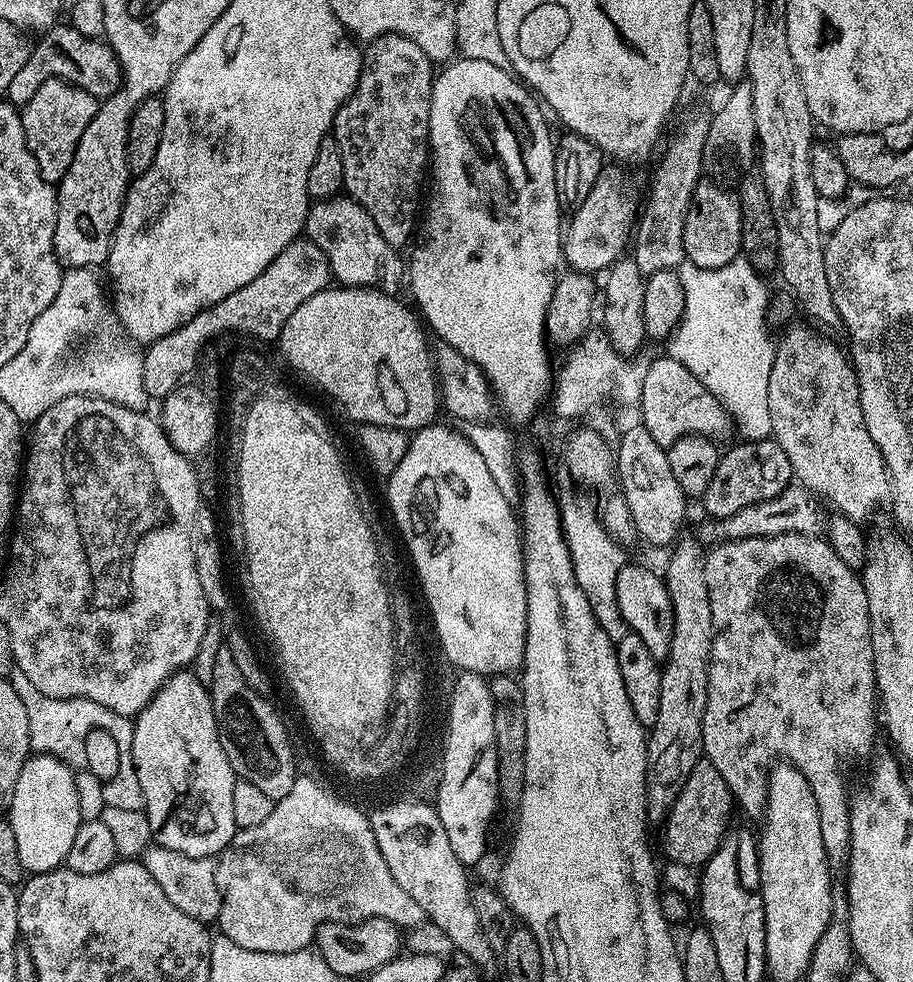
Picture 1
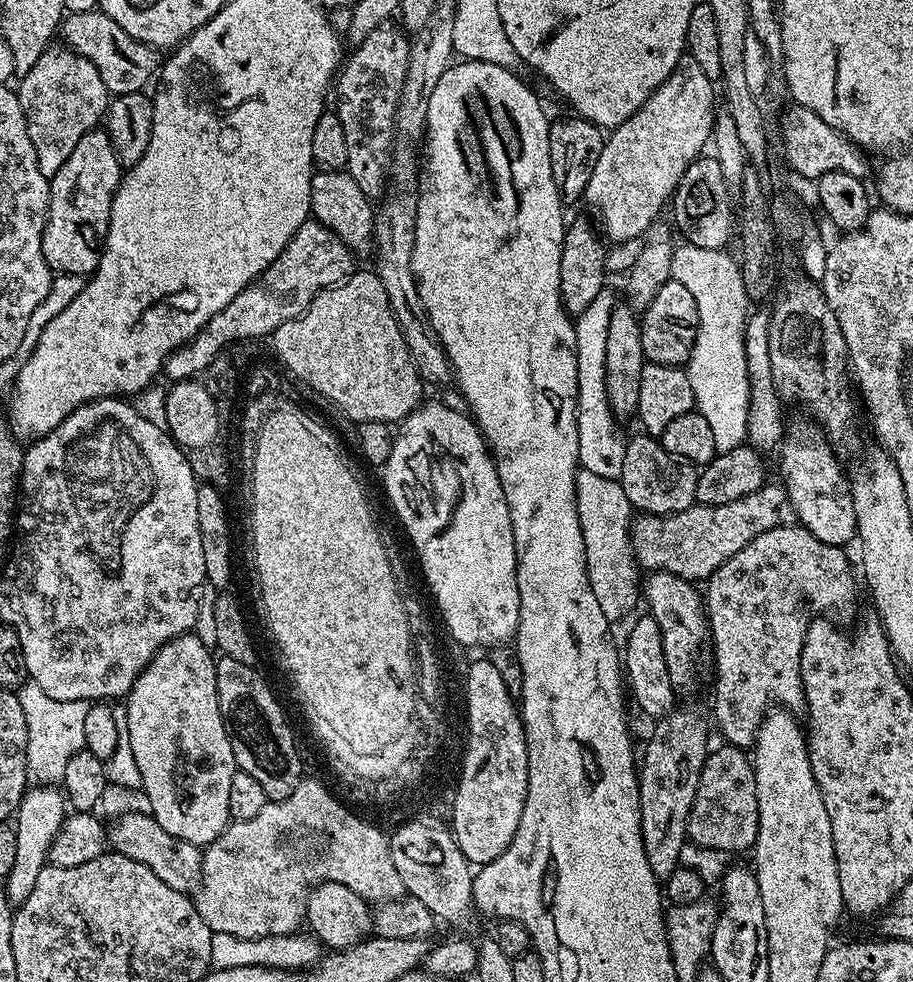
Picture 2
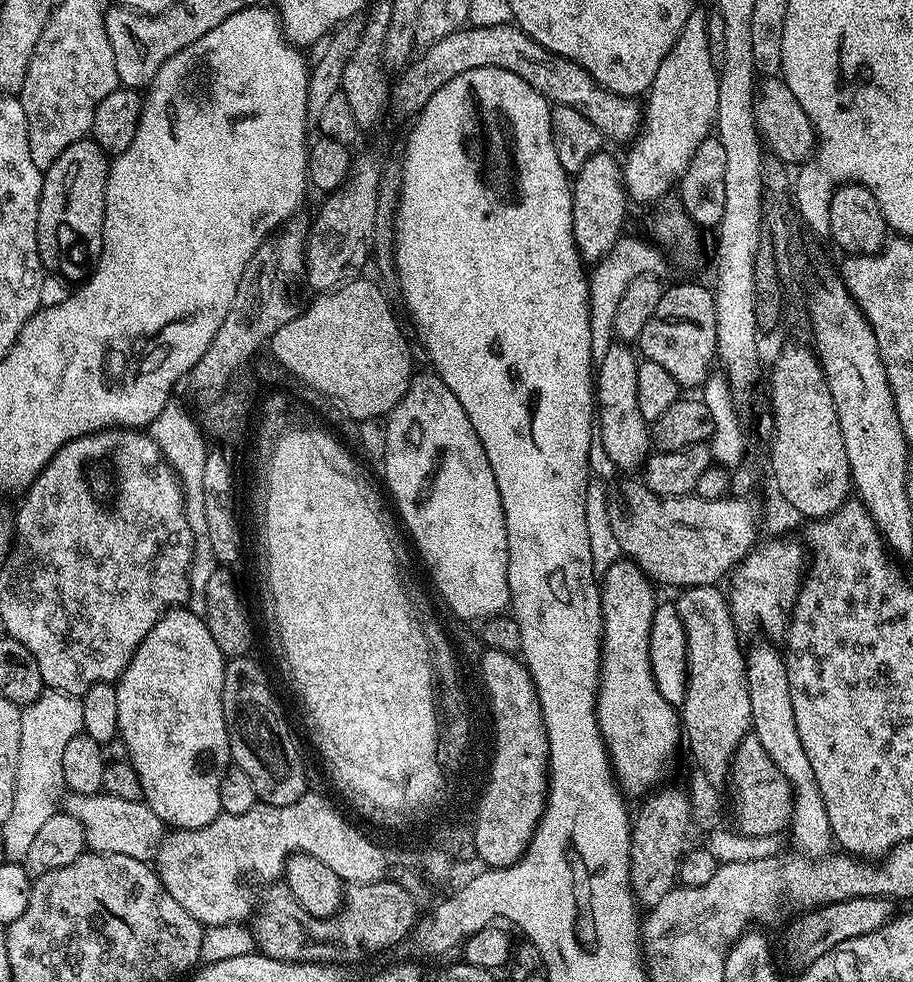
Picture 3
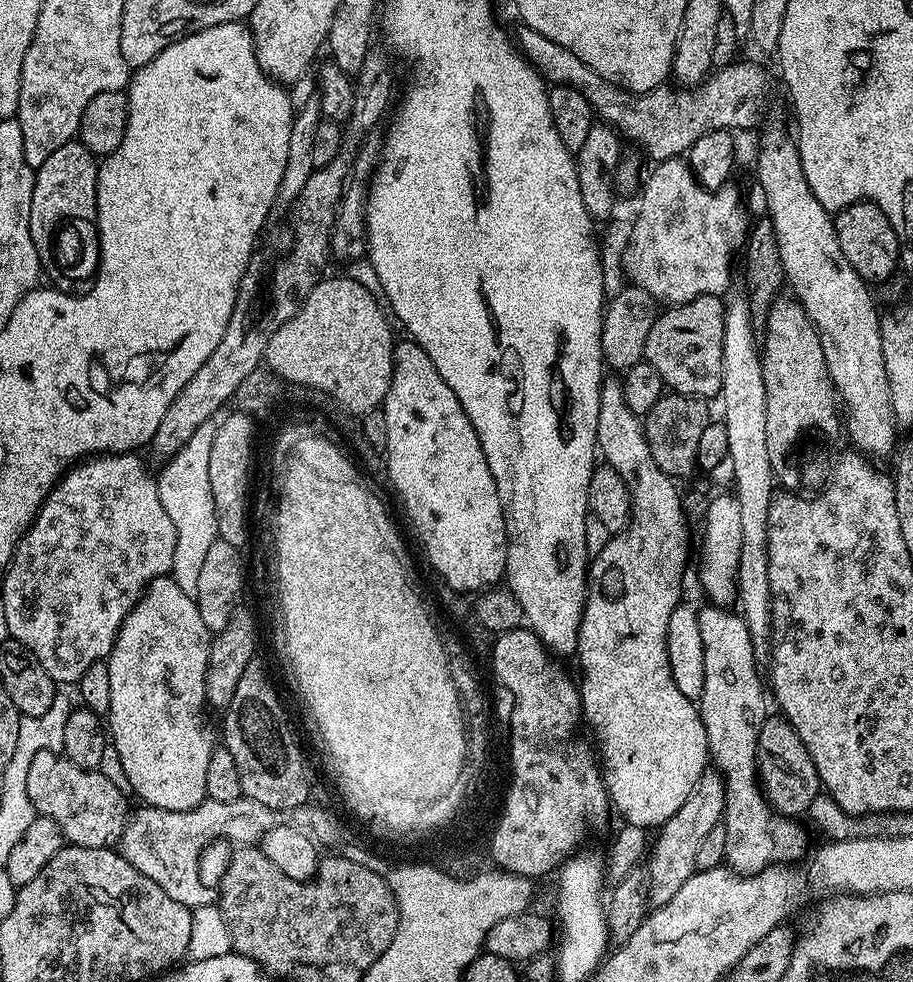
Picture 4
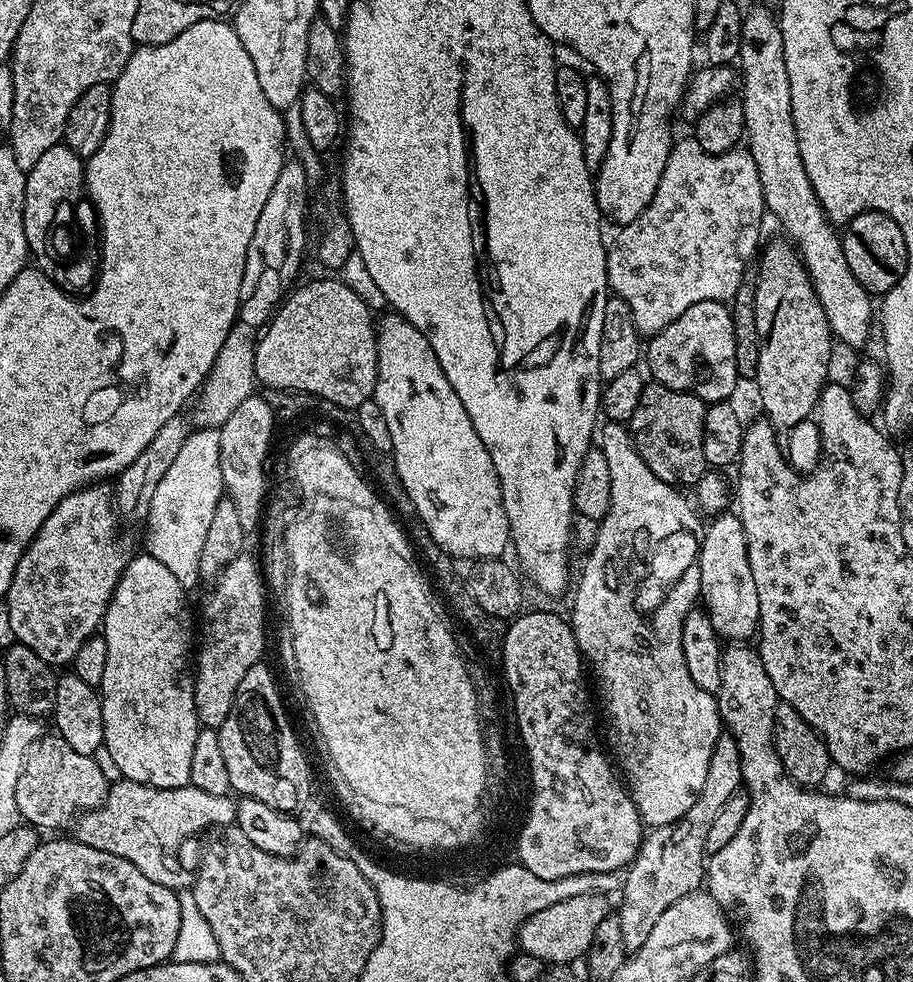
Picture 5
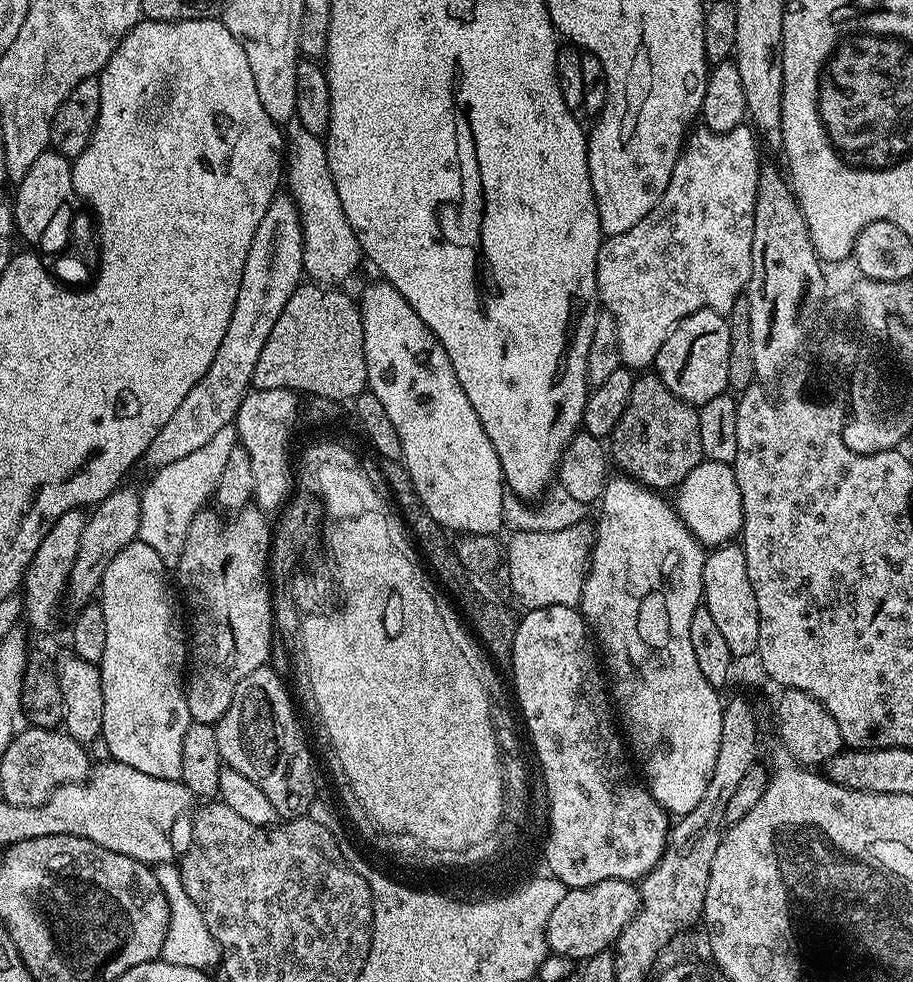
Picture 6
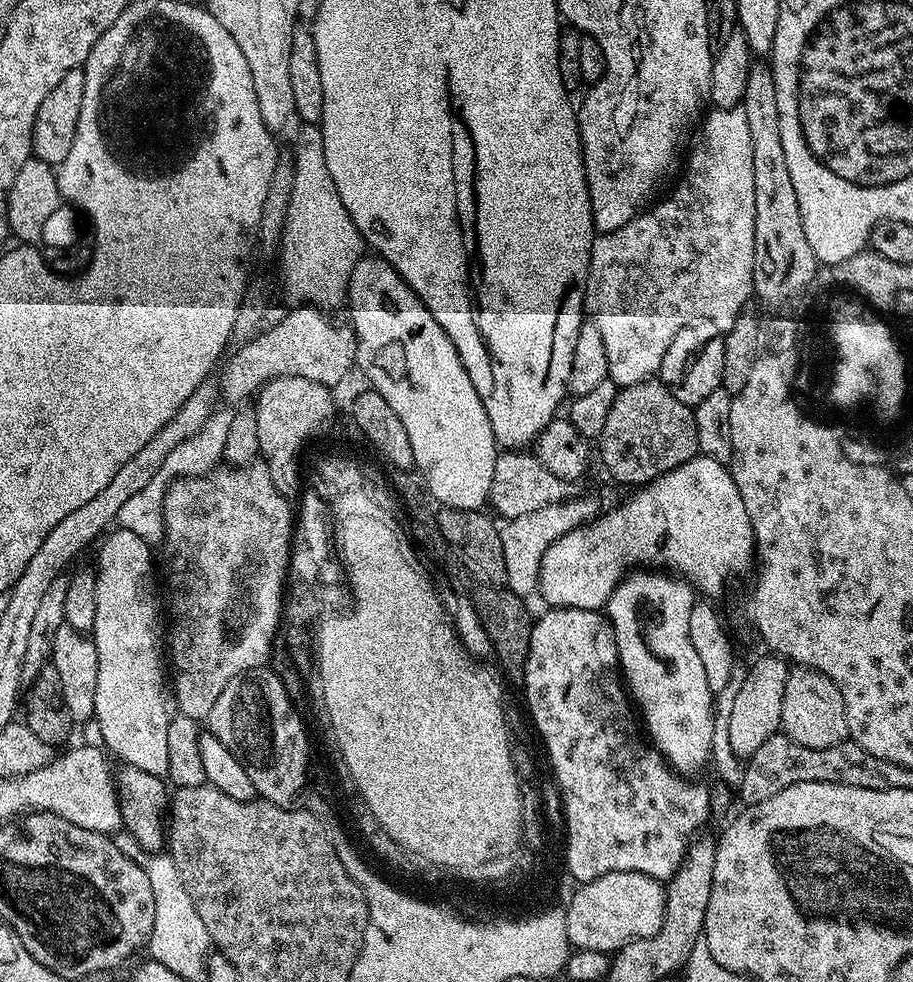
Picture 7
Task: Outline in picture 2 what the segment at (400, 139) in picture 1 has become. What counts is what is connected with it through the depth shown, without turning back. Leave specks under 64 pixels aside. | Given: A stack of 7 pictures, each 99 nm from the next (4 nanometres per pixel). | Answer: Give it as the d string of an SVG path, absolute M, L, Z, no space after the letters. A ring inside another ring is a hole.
M389 22L378 26L366 42L355 45L351 49L352 57L349 60L347 57L334 84L334 92L340 95L340 105L335 105L334 111L346 130L346 170L358 182L362 194L370 198L379 197L385 191L390 176L396 115L407 78L410 44L407 39L404 41L405 33L394 25Z

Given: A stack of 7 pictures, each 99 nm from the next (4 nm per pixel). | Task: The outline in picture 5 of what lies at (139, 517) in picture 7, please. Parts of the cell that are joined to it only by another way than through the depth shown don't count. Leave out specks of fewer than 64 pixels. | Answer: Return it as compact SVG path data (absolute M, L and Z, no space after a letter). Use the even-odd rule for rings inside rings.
M216 428L197 429L189 436L174 458L165 477L158 482L150 504L150 514L144 521L148 527L145 551L158 559L174 575L186 592L202 577L200 560L211 519L218 502L224 498L221 470L221 434Z

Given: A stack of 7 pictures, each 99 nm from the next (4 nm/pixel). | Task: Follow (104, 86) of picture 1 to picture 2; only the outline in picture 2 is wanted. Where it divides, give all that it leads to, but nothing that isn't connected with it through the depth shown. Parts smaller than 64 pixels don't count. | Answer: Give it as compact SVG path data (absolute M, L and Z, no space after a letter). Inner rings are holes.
M97 10L65 15L62 32L68 35L68 42L73 49L87 57L90 62L94 62L98 74L102 74L102 82L106 82L106 90L113 97L145 91L149 87L148 79L157 75L157 49L126 34L126 30L122 30L122 26L118 26L118 22L114 22L114 18L110 18L105 12Z

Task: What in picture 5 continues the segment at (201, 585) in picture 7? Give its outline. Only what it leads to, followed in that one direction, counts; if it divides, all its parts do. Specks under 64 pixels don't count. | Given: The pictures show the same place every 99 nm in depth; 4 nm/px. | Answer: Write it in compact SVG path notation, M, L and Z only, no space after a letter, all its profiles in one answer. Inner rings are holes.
M249 554L234 558L224 567L215 581L212 593L204 600L204 633L198 636L198 651L194 656L194 675L196 689L194 690L194 706L196 717L206 728L220 729L222 722L232 709L232 703L238 690L238 682L246 678L246 670L250 670L265 655L264 653L264 588L266 580L262 568L256 565L256 560Z

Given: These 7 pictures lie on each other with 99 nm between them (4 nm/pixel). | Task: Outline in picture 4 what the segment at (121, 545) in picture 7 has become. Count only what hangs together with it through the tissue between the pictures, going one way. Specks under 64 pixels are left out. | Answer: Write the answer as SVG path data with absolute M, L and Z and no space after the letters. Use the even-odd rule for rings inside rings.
M171 575L159 576L157 580L151 580L139 602L126 614L122 626L116 635L116 641L112 652L106 661L110 670L110 710L106 717L106 732L110 737L110 748L116 751L120 759L120 768L128 779L127 787L136 791L136 796L149 808L161 808L162 810L190 810L197 808L206 798L206 769L210 762L210 754L214 747L212 736L204 725L204 708L206 709L206 670L208 669L208 650L210 647L210 633L206 622L202 622L202 614L198 614L198 606L195 599L187 597L182 592L178 582Z

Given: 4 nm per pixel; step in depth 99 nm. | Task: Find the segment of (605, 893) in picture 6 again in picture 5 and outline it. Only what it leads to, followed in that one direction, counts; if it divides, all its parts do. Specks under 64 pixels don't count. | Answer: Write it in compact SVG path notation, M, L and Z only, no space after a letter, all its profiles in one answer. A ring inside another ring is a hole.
M591 892L574 898L566 898L562 902L554 902L554 906L546 906L538 914L526 918L518 933L518 948L521 953L528 953L544 960L545 965L569 964L587 953L590 942L594 942L594 932L610 915L607 895Z

